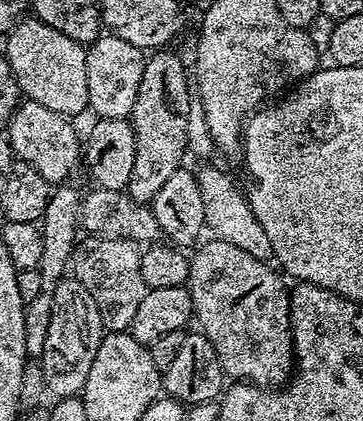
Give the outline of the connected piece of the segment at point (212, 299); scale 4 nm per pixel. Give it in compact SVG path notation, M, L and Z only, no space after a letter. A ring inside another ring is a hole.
M215 238L206 240L195 249L196 253L194 251L191 253L188 262L190 274L186 285L192 299L195 323L200 323L197 324L199 331L203 332L206 338L210 338L210 346L214 346L218 354L218 362L222 366L225 377L236 382L257 384L260 388L273 390L287 384L294 371L294 357L290 288L289 285L284 285L285 277L269 261L254 258L246 254L246 250L238 250L238 246L230 246L230 242Z

